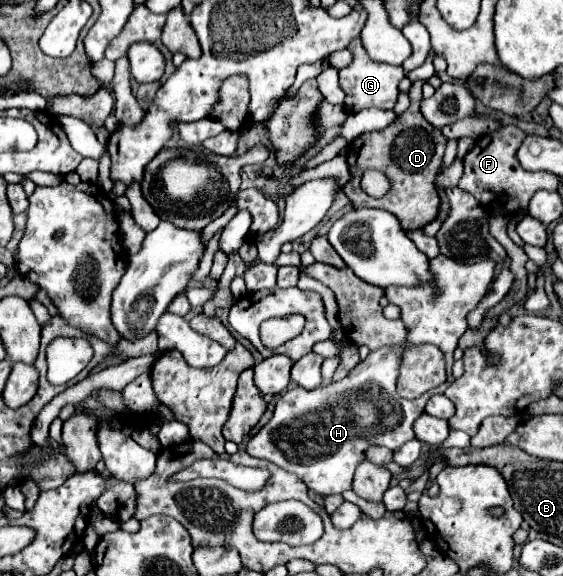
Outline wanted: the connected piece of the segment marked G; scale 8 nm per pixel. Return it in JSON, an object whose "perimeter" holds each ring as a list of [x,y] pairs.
{"perimeter":[[[356,38],[348,48],[354,54],[354,62],[340,70],[340,86],[346,94],[344,106],[350,112],[360,112],[370,106],[376,106],[382,110],[392,110],[396,104],[396,96],[398,96],[398,82],[404,78],[402,66],[392,66],[392,64],[368,60],[368,56],[364,56],[364,48],[360,44],[360,38]]]}

